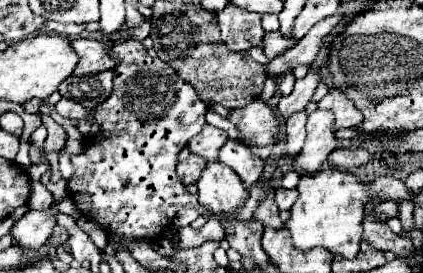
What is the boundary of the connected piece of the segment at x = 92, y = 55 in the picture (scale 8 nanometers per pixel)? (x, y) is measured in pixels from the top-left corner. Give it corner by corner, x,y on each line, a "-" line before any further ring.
76,39
72,41
74,51
80,55
80,63
76,67
76,75
90,75
114,69
118,65
118,59
114,59
108,49
110,43
96,41
96,39

